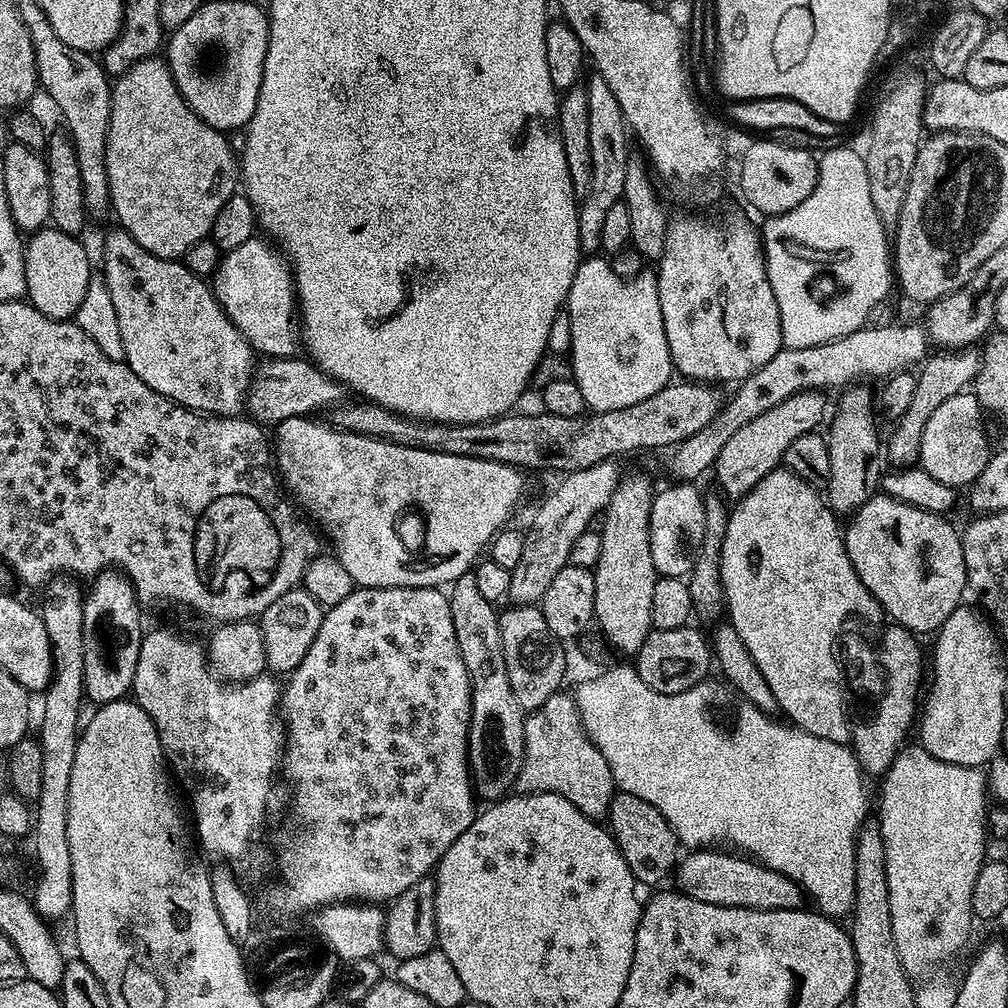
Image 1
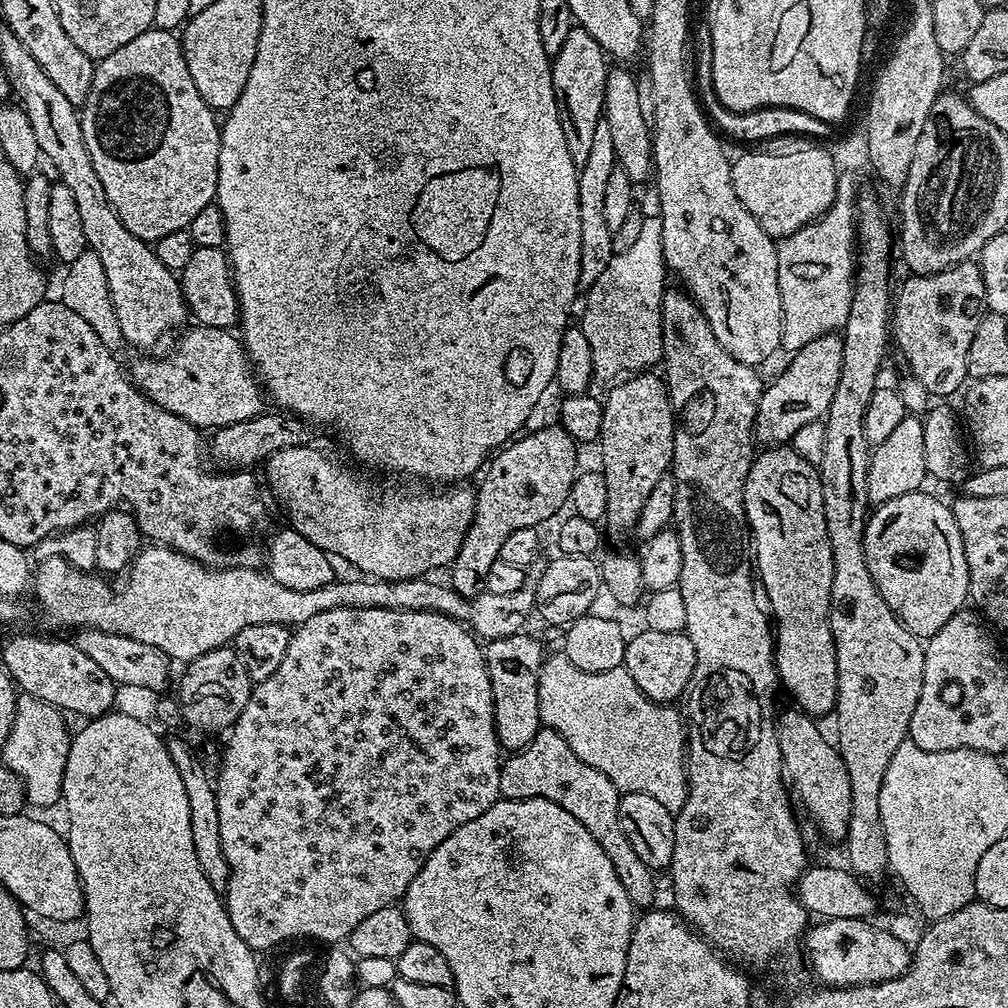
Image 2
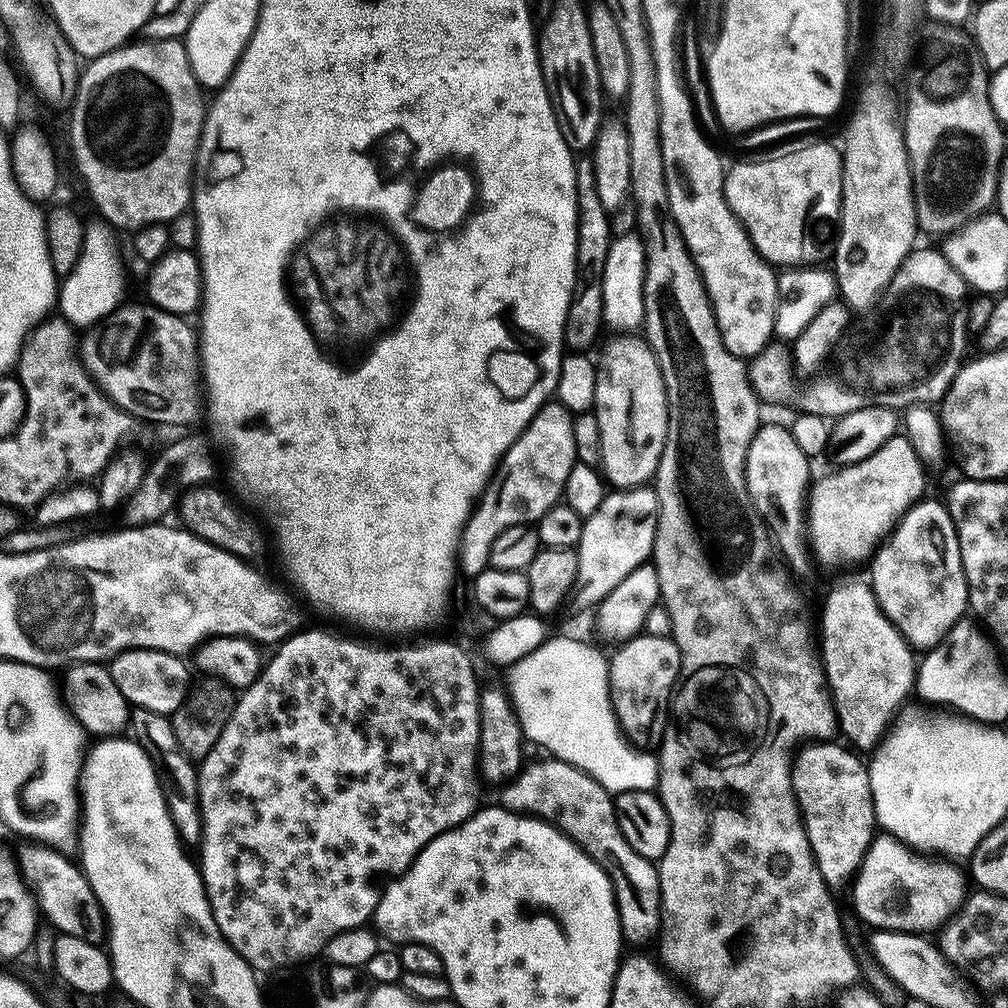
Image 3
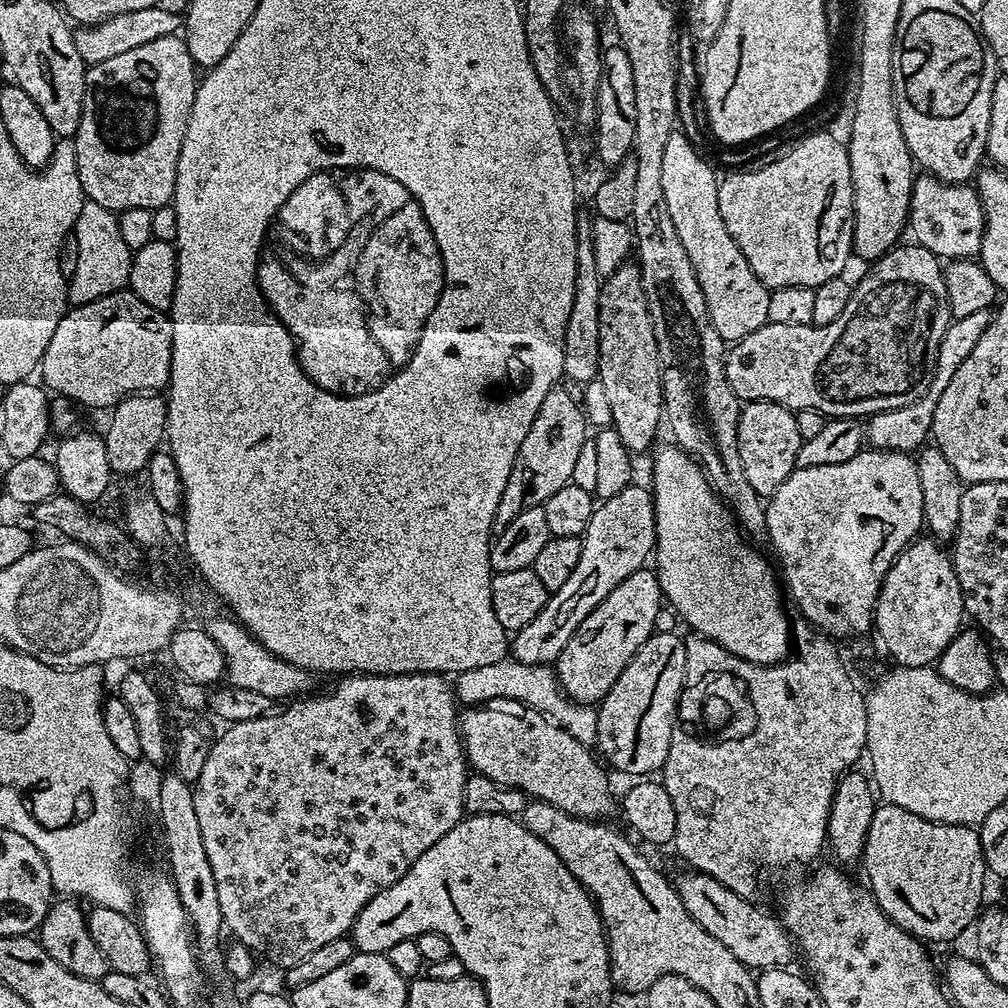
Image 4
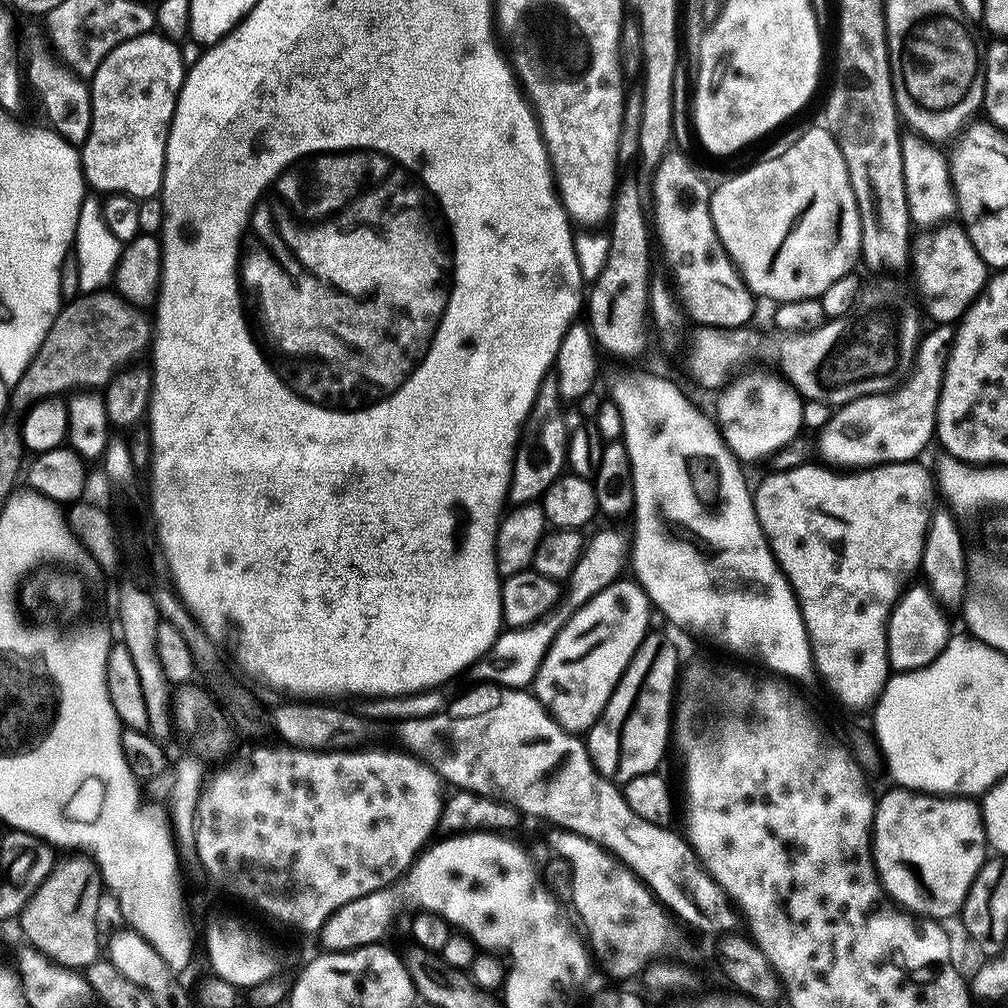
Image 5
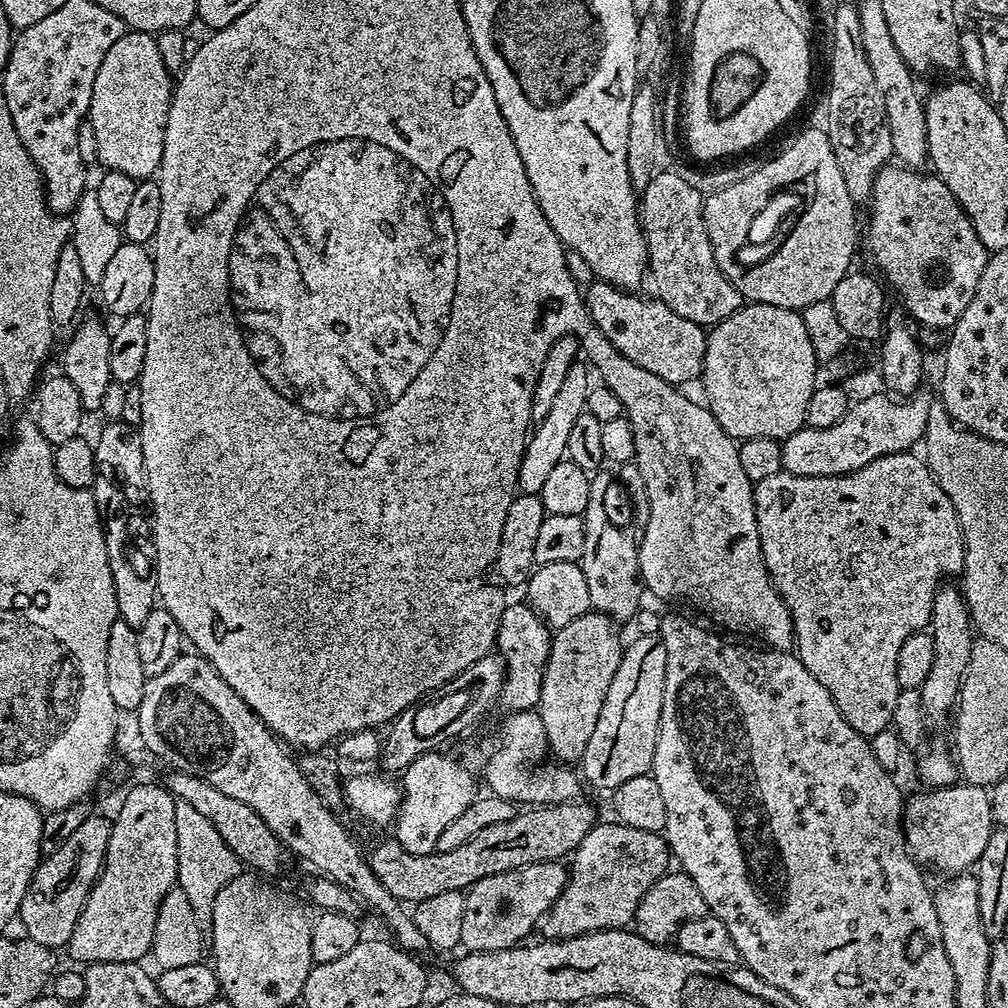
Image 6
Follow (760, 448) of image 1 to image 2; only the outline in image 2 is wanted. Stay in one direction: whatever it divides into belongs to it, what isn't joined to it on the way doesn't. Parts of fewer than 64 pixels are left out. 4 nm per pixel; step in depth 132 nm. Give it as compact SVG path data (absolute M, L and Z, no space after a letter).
M836 332L814 338L814 342L806 342L806 346L791 353L783 374L761 391L754 429L755 439L759 443L761 440L764 446L787 445L794 433L801 426L806 426L806 422L827 417L838 378L842 374L843 353L844 337Z

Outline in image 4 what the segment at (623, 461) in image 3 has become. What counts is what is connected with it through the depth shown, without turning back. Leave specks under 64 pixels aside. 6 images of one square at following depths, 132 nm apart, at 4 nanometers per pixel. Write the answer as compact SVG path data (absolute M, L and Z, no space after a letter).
M625 262L614 270L614 274L603 277L598 294L598 338L598 378L602 386L606 386L606 402L610 402L612 415L611 427L616 429L622 446L629 452L647 453L653 447L656 430L662 426L664 386L660 382L660 351L654 338L654 322L650 322L639 263Z

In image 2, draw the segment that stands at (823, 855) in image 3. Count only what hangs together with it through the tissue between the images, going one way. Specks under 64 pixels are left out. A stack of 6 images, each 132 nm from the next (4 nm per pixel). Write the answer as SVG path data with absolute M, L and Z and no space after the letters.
M792 706L785 712L783 709L776 721L780 759L790 784L792 779L791 787L794 792L796 787L805 810L812 815L821 834L828 840L843 841L850 826L850 774L840 757L839 747L831 739L828 741L816 724L819 723L806 712Z

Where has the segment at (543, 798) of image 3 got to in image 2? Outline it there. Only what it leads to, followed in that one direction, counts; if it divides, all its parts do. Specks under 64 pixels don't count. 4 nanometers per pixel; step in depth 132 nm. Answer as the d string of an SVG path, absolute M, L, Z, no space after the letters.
M541 727L539 734L525 748L511 753L503 761L500 795L506 800L541 796L562 806L566 814L574 814L574 818L578 818L578 822L590 830L594 842L598 842L603 851L630 847L630 838L622 834L622 822L618 822L618 802L622 795L620 789L609 776L602 774L602 770L582 762L582 758L570 750L562 734L552 728Z

